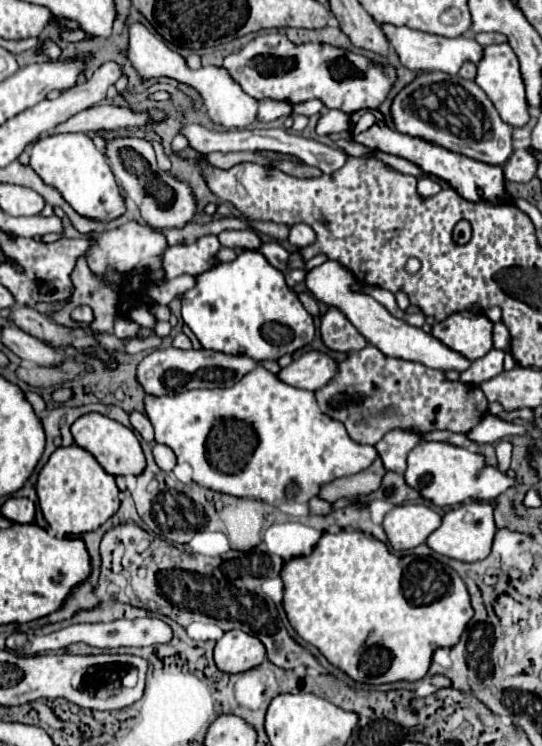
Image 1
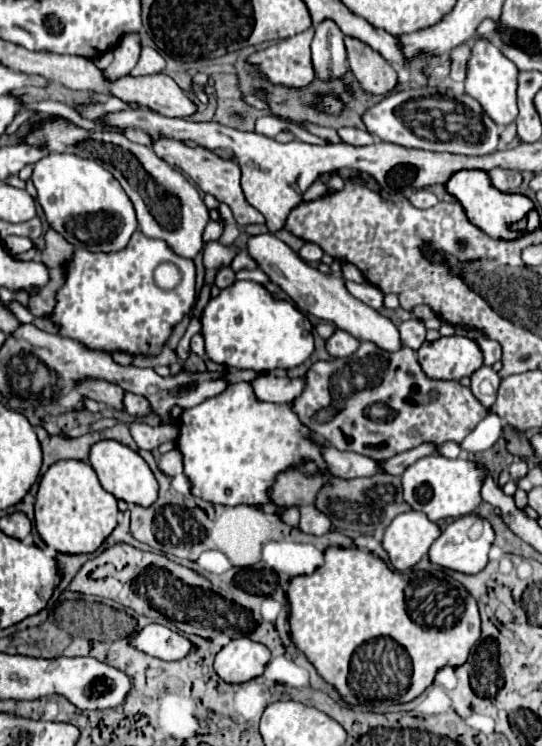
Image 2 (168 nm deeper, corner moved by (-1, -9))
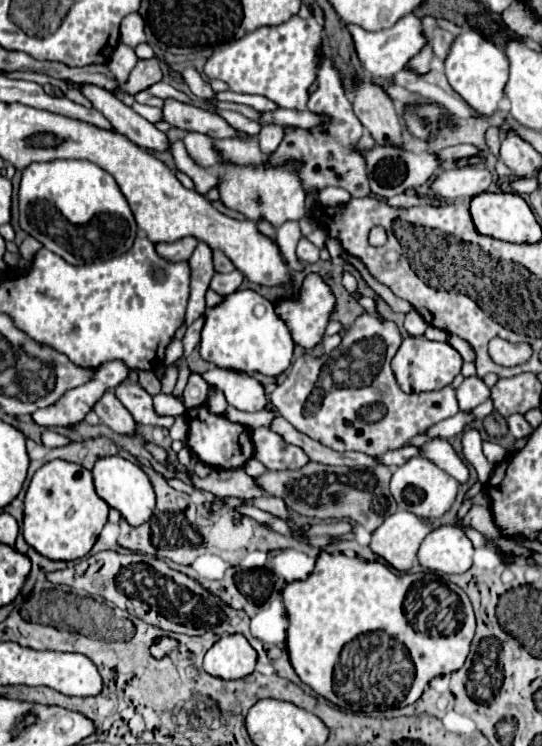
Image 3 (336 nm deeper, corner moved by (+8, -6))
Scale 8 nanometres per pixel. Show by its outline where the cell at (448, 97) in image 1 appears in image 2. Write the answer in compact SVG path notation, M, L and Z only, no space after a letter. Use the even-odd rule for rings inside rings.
M434 85L396 91L368 109L362 119L368 131L378 135L382 141L412 149L484 157L498 151L500 143L500 127L488 117L488 113L476 99L466 93L462 93L462 97L456 97L450 89L440 89Z

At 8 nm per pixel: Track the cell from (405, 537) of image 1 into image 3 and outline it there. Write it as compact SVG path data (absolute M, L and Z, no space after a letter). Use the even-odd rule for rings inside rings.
M395 512L373 532L369 548L377 556L385 558L395 570L407 572L413 566L417 550L429 532L431 528L415 514Z

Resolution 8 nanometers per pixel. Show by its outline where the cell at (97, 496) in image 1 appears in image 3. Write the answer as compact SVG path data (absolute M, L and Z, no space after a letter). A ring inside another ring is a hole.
M53 460L41 466L25 494L23 536L25 542L49 560L77 560L95 544L107 522L109 506L93 488L93 476L79 464Z

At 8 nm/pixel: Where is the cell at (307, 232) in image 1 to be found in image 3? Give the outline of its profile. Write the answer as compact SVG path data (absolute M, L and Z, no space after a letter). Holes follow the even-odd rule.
M301 238L297 244L297 258L313 264L319 260L319 248L315 244L311 244L307 238Z

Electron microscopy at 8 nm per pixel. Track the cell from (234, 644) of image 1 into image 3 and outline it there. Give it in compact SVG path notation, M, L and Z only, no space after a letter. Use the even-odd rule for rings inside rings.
M231 634L215 642L205 654L203 668L217 678L237 680L245 678L255 670L257 652L251 648L245 636Z

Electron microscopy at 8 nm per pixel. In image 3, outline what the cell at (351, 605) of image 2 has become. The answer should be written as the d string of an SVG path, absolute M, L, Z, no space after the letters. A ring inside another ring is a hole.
M323 550L317 558L313 574L307 580L297 580L297 582L287 584L283 590L283 600L285 600L285 608L289 616L289 628L287 628L287 648L289 650L287 652L289 652L291 666L301 678L301 682L311 686L315 694L337 704L341 710L371 714L377 710L415 704L419 696L423 694L425 686L433 678L457 672L469 656L469 646L475 634L473 608L471 608L467 594L455 584L451 584L451 602L457 606L457 610L451 612L451 618L459 620L459 628L453 630L451 636L443 636L447 632L437 634L437 626L435 630L417 632L405 612L405 602L415 584L427 582L425 576L427 574L403 574L401 576L381 562L361 562L357 556L353 558L345 554L333 556ZM377 630L383 630L383 632L377 632ZM359 634L365 638L365 642L357 644L357 640L361 638Z

